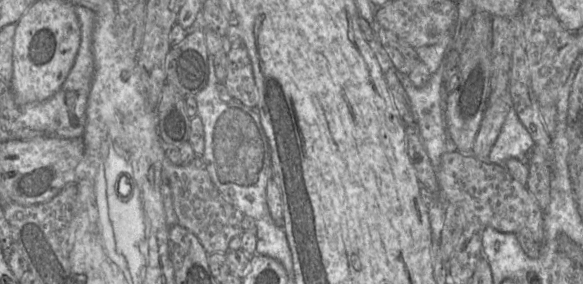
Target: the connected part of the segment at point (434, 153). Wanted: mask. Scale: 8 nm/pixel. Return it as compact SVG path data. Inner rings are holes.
M445 52L438 69L431 75L427 84L421 88L415 87L408 75L397 72L397 76L409 98L417 132L435 170L439 167L443 154L447 152L444 104L441 100L441 86L446 64Z

